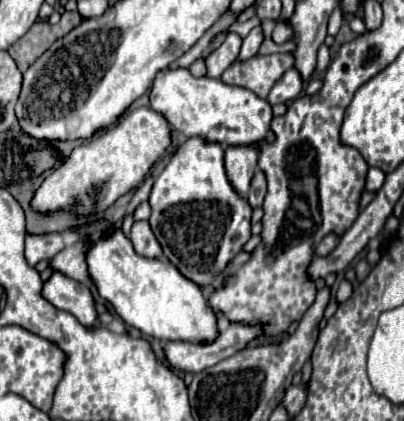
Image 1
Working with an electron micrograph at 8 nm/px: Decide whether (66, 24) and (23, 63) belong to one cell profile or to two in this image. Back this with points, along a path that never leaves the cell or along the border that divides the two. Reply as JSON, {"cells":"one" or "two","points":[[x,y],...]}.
{"cells":"one","points":[[43,43]]}

